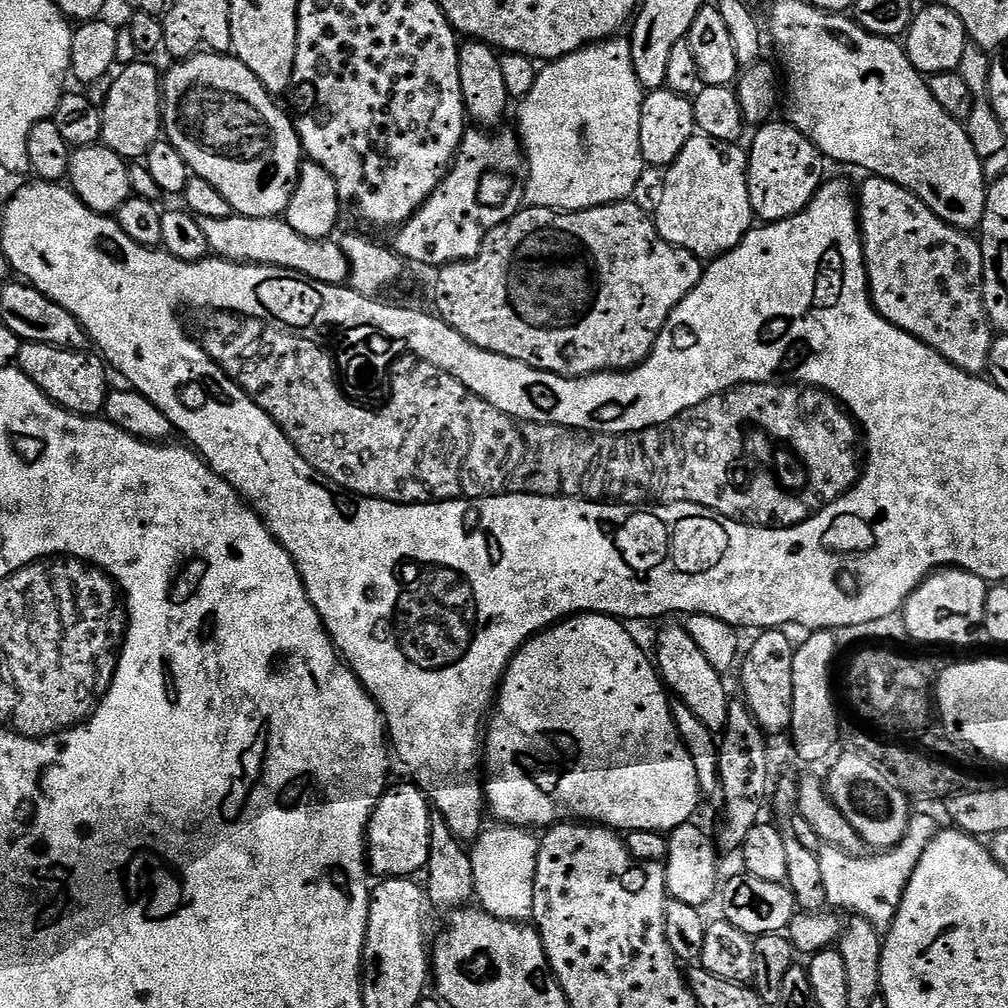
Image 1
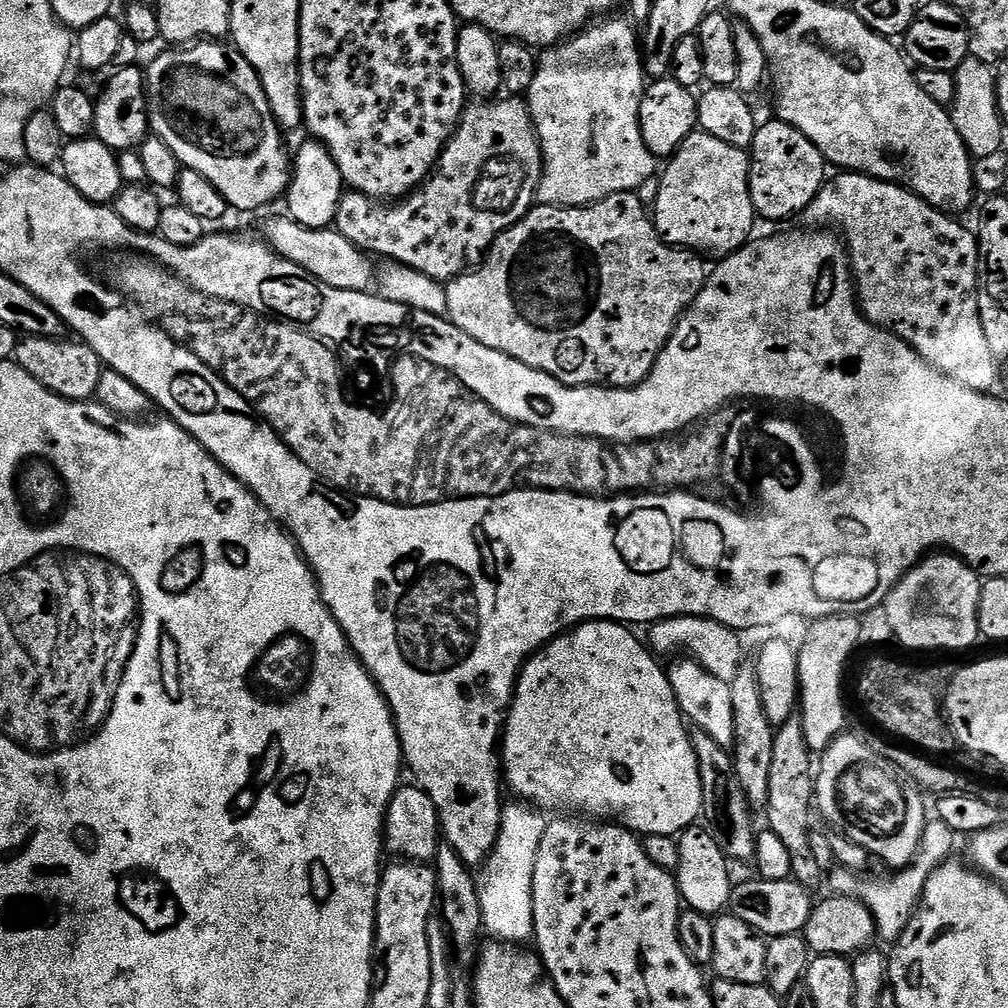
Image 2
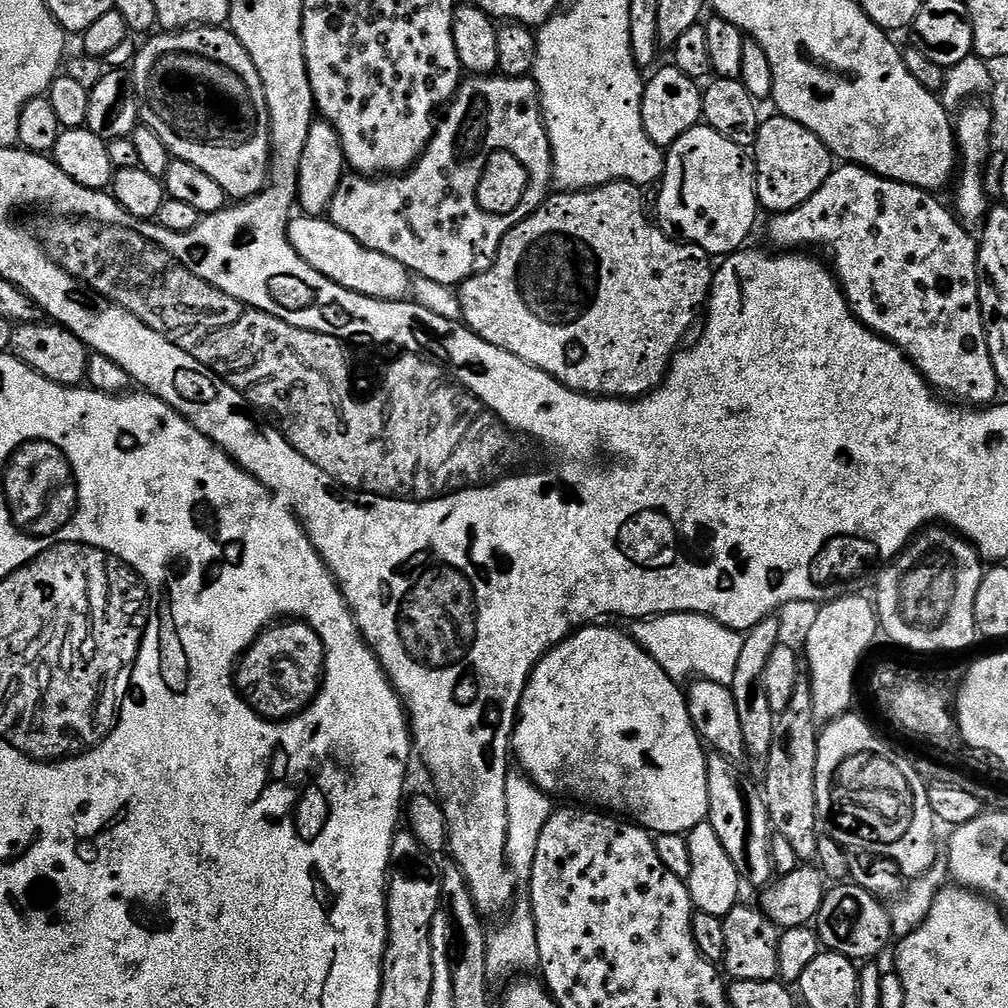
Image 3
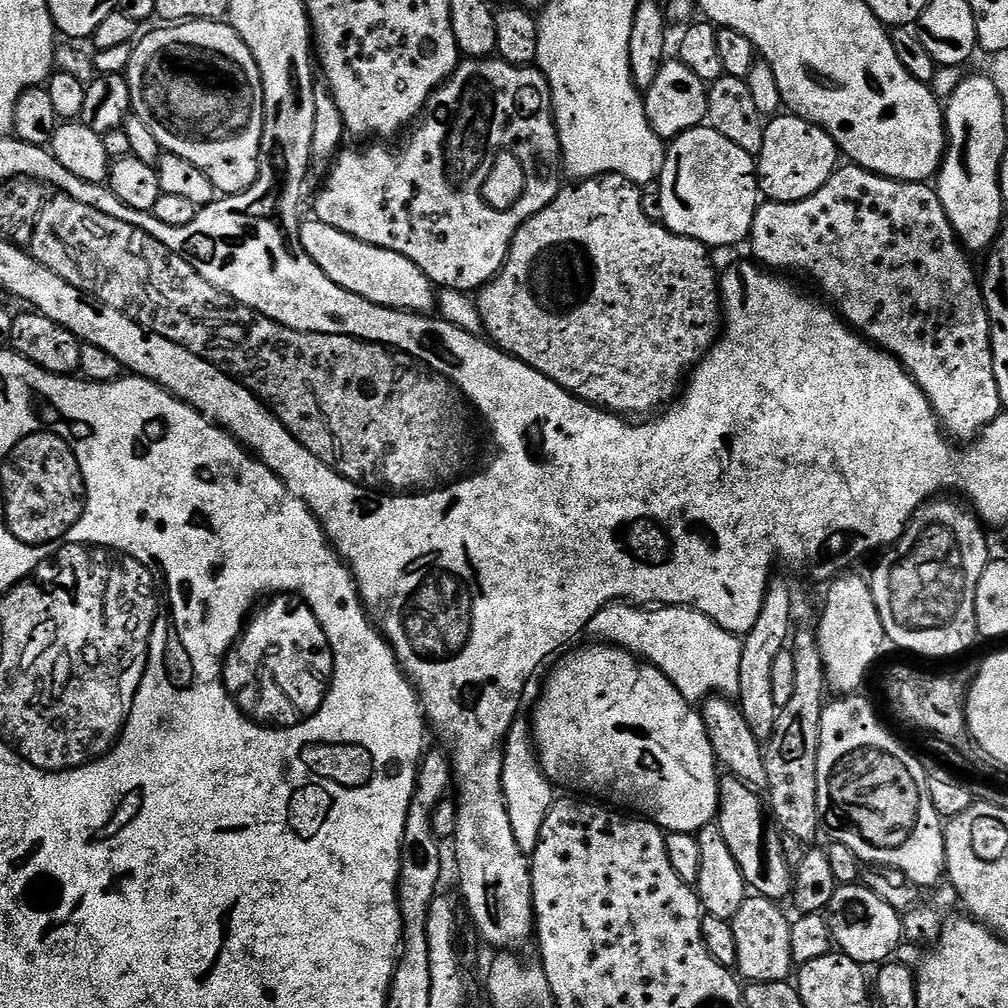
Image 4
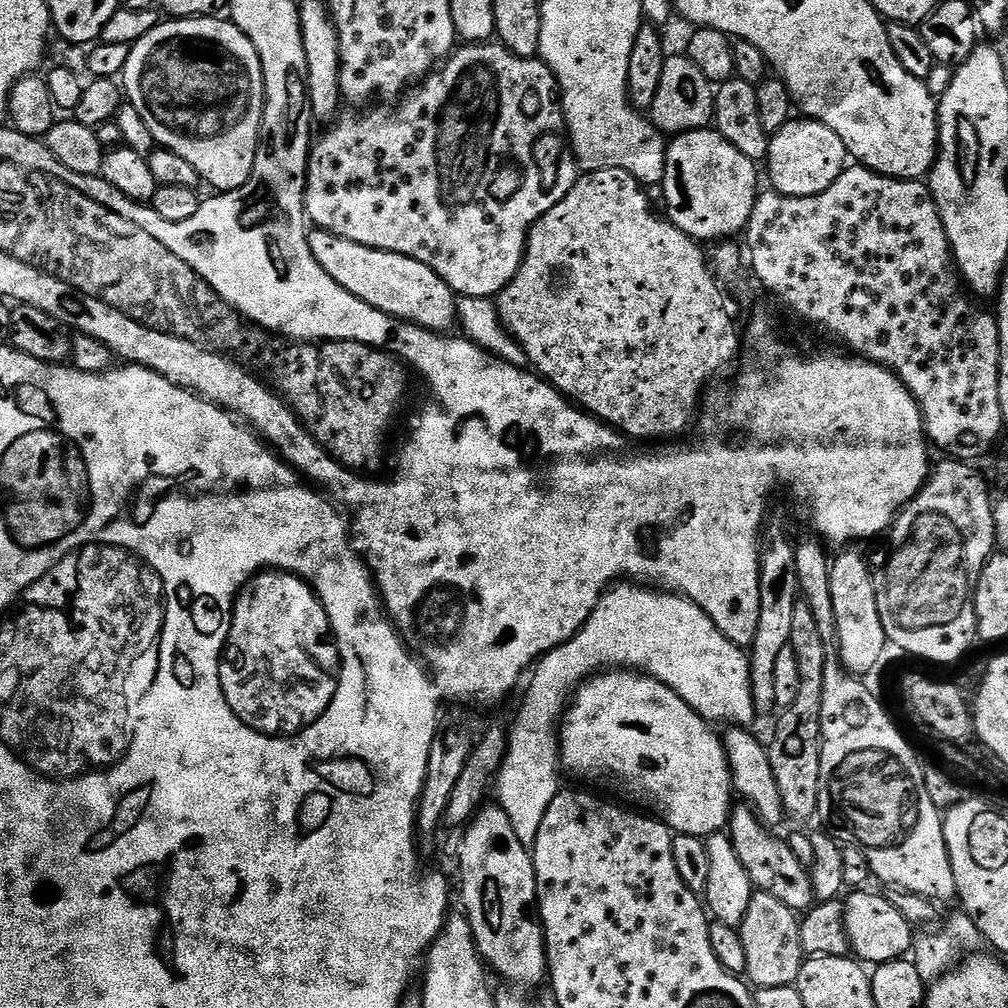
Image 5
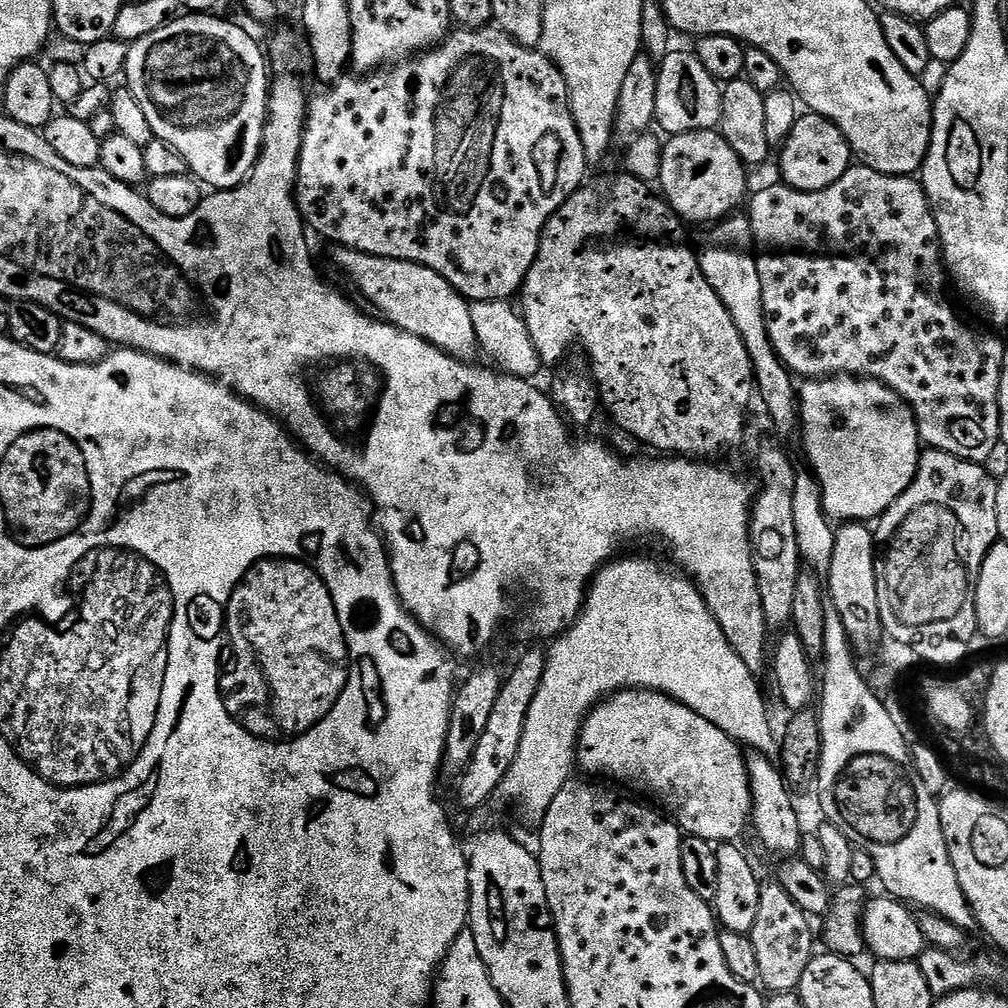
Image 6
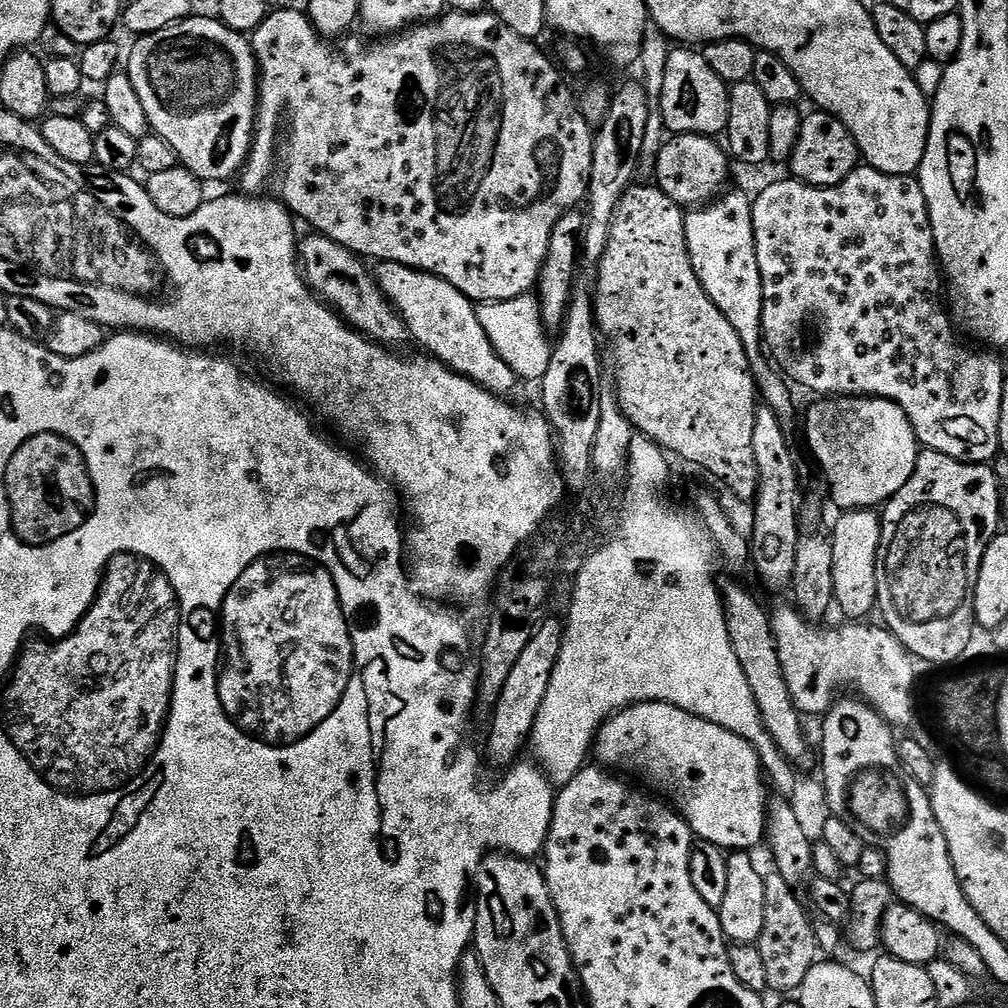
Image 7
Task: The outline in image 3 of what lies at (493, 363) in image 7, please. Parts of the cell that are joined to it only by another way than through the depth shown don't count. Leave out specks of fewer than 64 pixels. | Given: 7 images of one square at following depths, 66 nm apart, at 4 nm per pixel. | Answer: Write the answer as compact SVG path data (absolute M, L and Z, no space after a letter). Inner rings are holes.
M293 215L288 222L290 246L298 250L302 262L314 266L318 274L333 280L351 292L363 296L372 296L375 300L408 300L414 288L414 280L408 269L402 267L397 260L386 254L378 254L378 250L366 250L346 230L338 230L331 220L319 216Z

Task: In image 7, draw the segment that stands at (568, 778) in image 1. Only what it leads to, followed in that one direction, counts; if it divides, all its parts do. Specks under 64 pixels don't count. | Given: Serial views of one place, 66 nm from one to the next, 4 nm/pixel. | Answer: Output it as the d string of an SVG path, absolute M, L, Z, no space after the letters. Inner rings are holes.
M651 700L648 704L631 704L628 708L621 708L615 716L600 725L594 756L601 760L597 760L601 765L609 769L619 770L621 773L633 772L634 775L641 776L653 793L664 798L673 796L676 799L674 807L692 827L693 837L714 842L725 850L752 850L759 840L761 843L765 839L770 795L768 796L769 789L766 787L760 756L756 747L746 742L746 738L714 722L657 700Z

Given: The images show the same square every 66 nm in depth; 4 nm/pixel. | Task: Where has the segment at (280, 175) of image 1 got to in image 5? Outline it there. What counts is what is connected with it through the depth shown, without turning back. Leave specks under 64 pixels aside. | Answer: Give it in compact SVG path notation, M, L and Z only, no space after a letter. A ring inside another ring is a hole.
M215 15L190 16L187 18L168 18L157 24L154 30L150 30L150 34L146 34L137 44L131 45L129 57L126 59L122 73L122 92L127 103L132 104L134 110L138 110L138 114L142 114L142 122L146 122L146 126L150 126L153 141L159 147L174 150L174 154L186 158L186 162L190 162L190 166L194 166L194 170L198 170L201 181L205 185L208 183L212 190L221 193L233 192L235 188L241 188L252 177L256 147L260 145L260 123L264 113L264 75L262 74L260 59L250 42L250 38L246 38L246 34L242 34L242 30L238 30L238 26L232 23L231 19L216 19L220 18Z

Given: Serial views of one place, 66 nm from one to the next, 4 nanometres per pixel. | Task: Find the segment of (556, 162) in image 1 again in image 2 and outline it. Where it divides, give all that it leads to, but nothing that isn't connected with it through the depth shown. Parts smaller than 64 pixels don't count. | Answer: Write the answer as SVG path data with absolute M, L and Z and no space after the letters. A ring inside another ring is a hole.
M604 18L591 26L585 27L577 32L575 36L547 49L539 57L534 82L526 93L526 99L532 121L536 127L536 136L540 140L540 149L544 155L544 173L536 191L537 201L541 204L553 204L559 208L581 208L583 204L596 204L602 198L610 198L610 194L636 192L652 175L654 175L653 177L657 175L656 164L658 164L658 157L646 146L646 142L642 138L642 126L640 125L640 99L644 97L646 73L642 63L642 48L638 43L638 32L637 29L635 32L631 28L633 25L627 19L625 19L626 21L612 19L616 18Z

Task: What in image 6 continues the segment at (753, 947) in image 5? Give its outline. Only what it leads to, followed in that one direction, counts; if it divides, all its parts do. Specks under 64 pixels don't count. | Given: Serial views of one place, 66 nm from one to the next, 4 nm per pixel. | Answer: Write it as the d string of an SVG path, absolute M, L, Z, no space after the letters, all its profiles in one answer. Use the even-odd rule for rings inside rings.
M761 883L758 918L754 918L750 935L758 957L759 983L765 989L768 987L769 993L795 993L799 989L802 974L806 971L806 966L810 966L814 955L812 924L813 921L792 901L790 894L786 894L786 890L780 883Z

